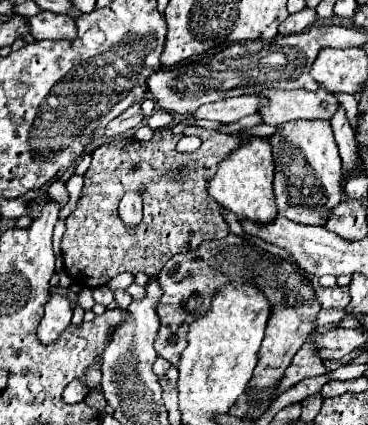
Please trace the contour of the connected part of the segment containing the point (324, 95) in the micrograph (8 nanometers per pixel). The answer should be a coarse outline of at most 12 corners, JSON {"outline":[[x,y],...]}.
{"outline":[[324,88],[262,90],[264,124],[328,120],[338,100]]}

